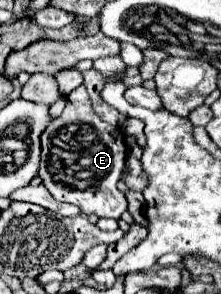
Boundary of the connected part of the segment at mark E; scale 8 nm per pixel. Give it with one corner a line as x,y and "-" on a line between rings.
83,85
67,95
67,105
61,117
41,135
41,149
39,177
55,199
77,205
85,215
121,217
127,209
127,199
117,189
117,181
125,167
125,135
119,127
103,123
95,115

